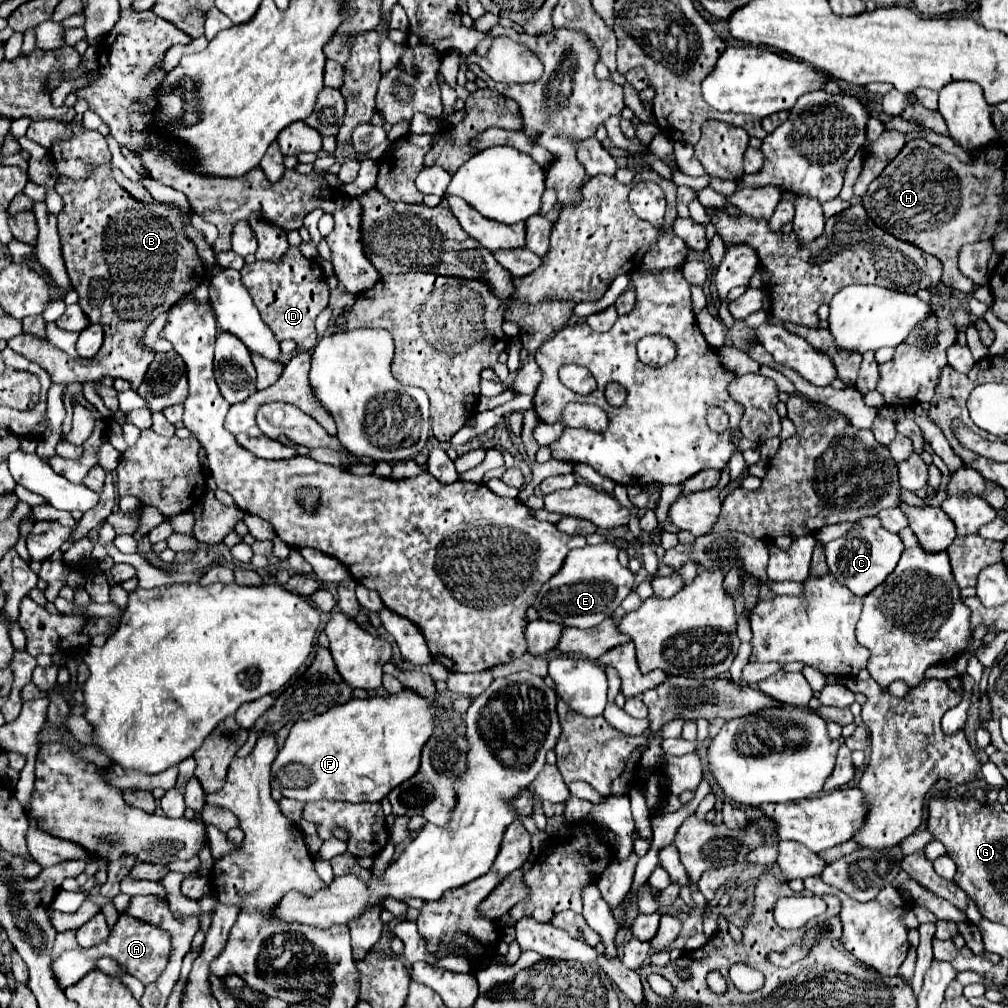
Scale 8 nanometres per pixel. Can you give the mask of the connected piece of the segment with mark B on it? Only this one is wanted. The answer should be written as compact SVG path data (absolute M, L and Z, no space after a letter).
M98 166L92 178L84 180L70 180L60 176L56 184L58 194L64 200L64 208L58 214L58 234L62 244L62 258L66 264L66 272L70 284L78 292L78 304L86 310L90 322L100 322L104 326L104 344L94 358L70 358L65 352L52 346L50 342L42 342L30 338L28 334L18 334L16 338L8 340L8 346L18 354L30 358L32 362L40 364L52 378L52 384L66 384L66 382L96 382L104 376L128 380L132 390L140 386L144 374L154 358L152 352L144 350L138 340L150 322L166 312L172 304L176 304L184 294L192 292L206 276L206 266L198 258L194 244L184 236L184 224L190 220L180 210L170 210L160 204L142 204L134 200L122 186L118 186L112 178L110 166Z

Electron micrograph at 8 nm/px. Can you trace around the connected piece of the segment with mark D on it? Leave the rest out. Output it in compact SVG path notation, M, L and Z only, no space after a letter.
M290 246L278 262L256 260L254 264L246 264L242 268L242 282L248 288L262 322L276 332L278 342L296 340L300 350L312 350L316 346L318 332L314 320L328 306L330 296L326 276L316 260L304 258L296 246Z

